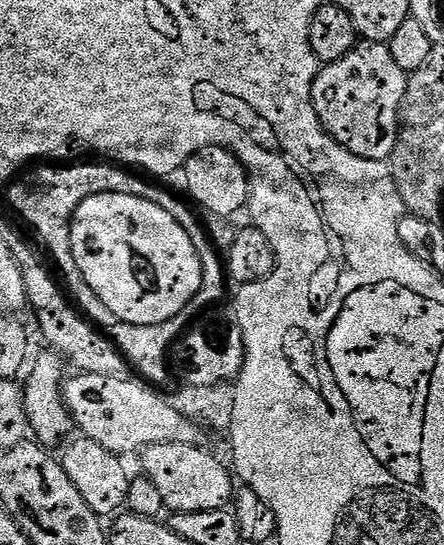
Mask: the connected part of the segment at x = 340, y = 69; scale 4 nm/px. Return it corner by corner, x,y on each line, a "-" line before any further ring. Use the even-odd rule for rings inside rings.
352,51
338,61
323,64
322,69
308,85
308,105
323,133
328,134
337,145
343,145
348,152
369,161
385,162
394,149
395,135
391,131
391,117
394,116
395,95
394,75
382,66
381,60
373,60
367,51

